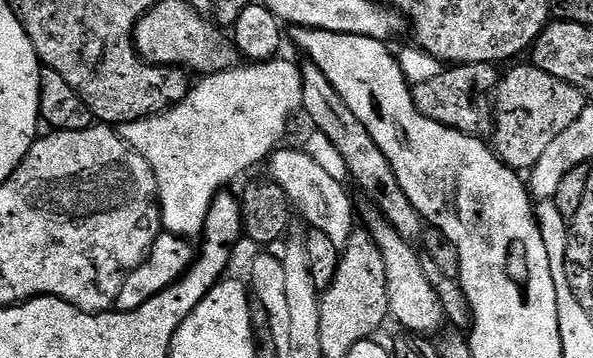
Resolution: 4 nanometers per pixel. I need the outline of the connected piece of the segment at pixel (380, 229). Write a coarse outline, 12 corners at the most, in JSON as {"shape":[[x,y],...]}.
{"shape":[[380,212],[366,229],[386,263],[389,314],[413,334],[446,325],[421,254]]}

